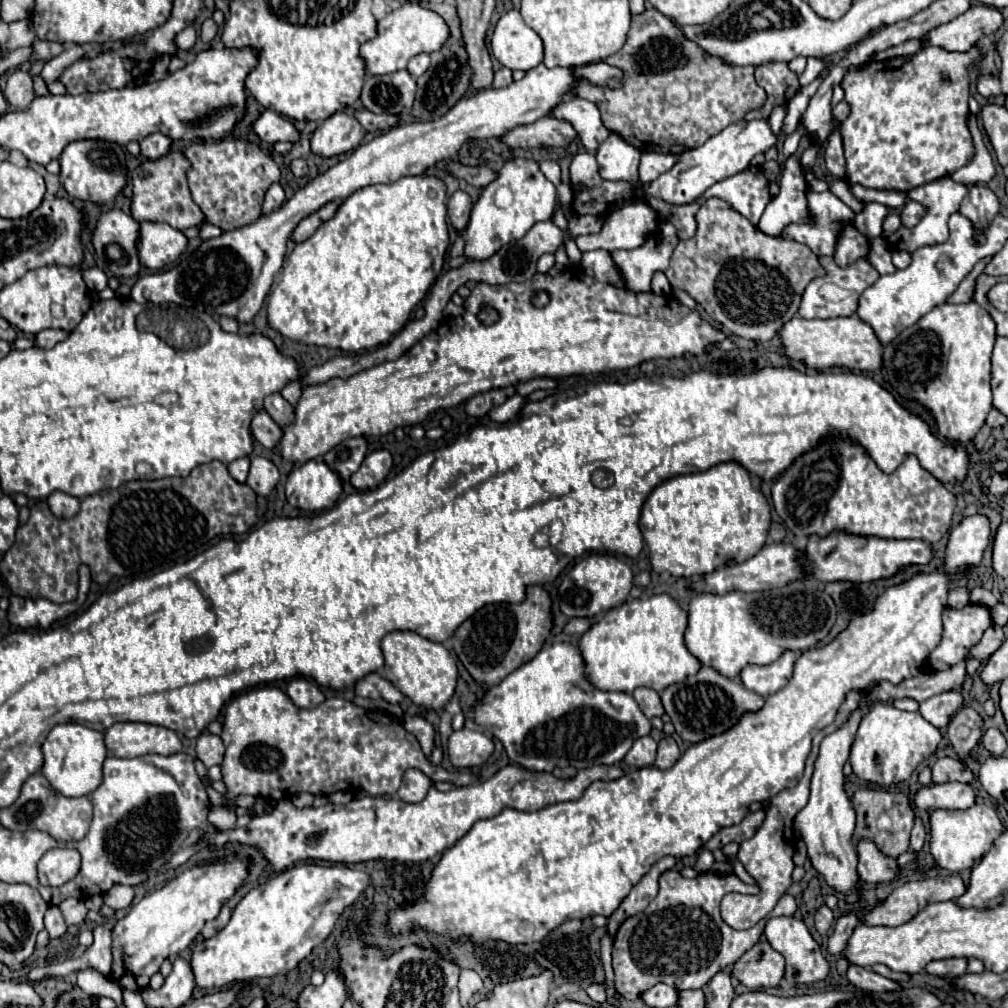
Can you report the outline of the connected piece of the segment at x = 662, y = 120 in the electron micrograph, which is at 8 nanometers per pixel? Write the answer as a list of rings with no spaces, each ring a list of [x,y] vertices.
[[[655,8],[633,16],[625,46],[617,54],[609,56],[607,64],[623,68],[623,88],[599,88],[583,80],[575,84],[575,92],[577,96],[595,102],[601,110],[603,124],[641,152],[679,154],[683,150],[697,148],[707,138],[725,130],[729,124],[743,120],[747,112],[761,108],[767,100],[765,90],[755,82],[755,68],[727,68],[727,64],[719,64],[719,60],[703,60],[703,56],[699,56],[699,48],[695,48],[691,40],[683,40],[679,26]]]

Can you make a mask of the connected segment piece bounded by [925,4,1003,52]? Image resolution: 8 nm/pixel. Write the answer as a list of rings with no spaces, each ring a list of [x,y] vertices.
[[[973,6],[949,24],[941,24],[925,34],[925,46],[941,46],[949,52],[965,52],[981,38],[995,34],[1003,26],[1003,14],[991,6]]]

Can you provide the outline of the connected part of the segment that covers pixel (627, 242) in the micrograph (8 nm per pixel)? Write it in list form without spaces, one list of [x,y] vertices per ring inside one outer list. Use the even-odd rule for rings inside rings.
[[[643,202],[629,204],[612,211],[605,219],[601,232],[593,236],[579,236],[577,246],[587,250],[631,250],[639,248],[657,224],[657,212]]]

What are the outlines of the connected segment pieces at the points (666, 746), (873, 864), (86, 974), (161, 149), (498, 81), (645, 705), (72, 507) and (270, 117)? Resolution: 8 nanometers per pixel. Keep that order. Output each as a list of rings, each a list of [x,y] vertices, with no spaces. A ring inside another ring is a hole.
[[[665,736],[659,742],[655,766],[657,768],[671,768],[671,764],[675,764],[675,760],[679,760],[679,756],[681,756],[681,752],[679,752],[677,742],[671,736]]]
[[[859,840],[857,844],[857,874],[859,880],[865,884],[877,884],[877,882],[889,882],[897,876],[899,866],[893,858],[887,858],[871,844],[871,840]]]
[[[95,968],[79,970],[77,972],[77,984],[85,994],[95,994],[95,996],[107,996],[107,978],[103,978],[101,972]]]
[[[151,134],[143,138],[139,144],[141,144],[141,154],[149,160],[157,160],[159,156],[165,156],[171,148],[171,140],[163,134]]]
[[[501,68],[501,70],[495,72],[495,78],[493,78],[493,86],[495,88],[505,88],[511,82],[513,82],[513,78],[511,78],[511,70],[509,68]]]
[[[637,688],[633,692],[633,698],[635,702],[639,704],[641,712],[647,716],[647,718],[653,718],[653,716],[663,716],[663,704],[661,704],[661,698],[655,690],[651,688]]]
[[[53,492],[49,498],[47,498],[47,502],[49,502],[49,508],[51,508],[51,512],[55,514],[55,516],[59,516],[59,518],[71,518],[71,516],[75,516],[75,512],[79,512],[79,498],[75,498],[75,496],[69,496],[69,494],[65,494],[65,492]]]
[[[265,110],[257,122],[253,124],[253,130],[255,134],[269,142],[269,144],[275,144],[275,142],[299,142],[299,130],[295,128],[295,124],[287,118],[283,118],[281,114],[277,112],[271,112],[271,110]]]

